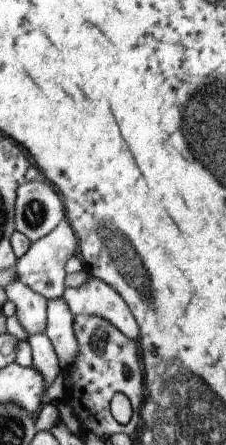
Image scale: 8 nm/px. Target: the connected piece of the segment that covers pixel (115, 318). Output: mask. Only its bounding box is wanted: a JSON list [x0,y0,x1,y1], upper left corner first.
[60,278,138,342]

